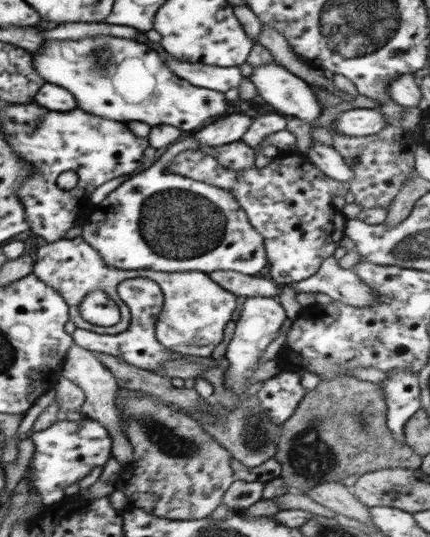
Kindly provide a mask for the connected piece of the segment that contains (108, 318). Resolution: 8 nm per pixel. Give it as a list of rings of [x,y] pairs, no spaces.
[[[102,289],[84,296],[80,305],[80,314],[86,322],[98,326],[101,331],[107,330],[120,320],[119,306],[109,299]]]

